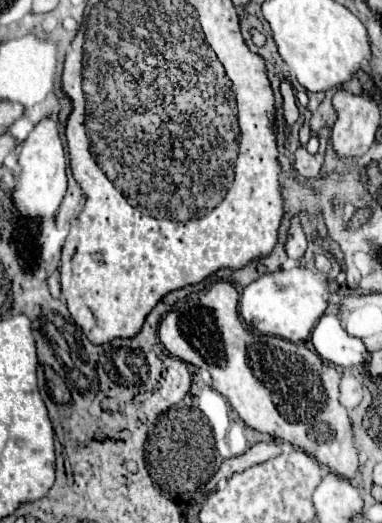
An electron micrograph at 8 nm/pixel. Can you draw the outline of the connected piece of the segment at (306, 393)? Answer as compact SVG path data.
M211 284L211 288L201 292L195 306L177 304L161 320L161 344L175 358L209 370L213 388L229 400L249 428L291 442L333 474L353 480L359 460L351 420L339 404L339 372L335 366L327 370L323 360L303 344L293 344L279 336L249 334L239 320L237 302L239 294L233 284Z

